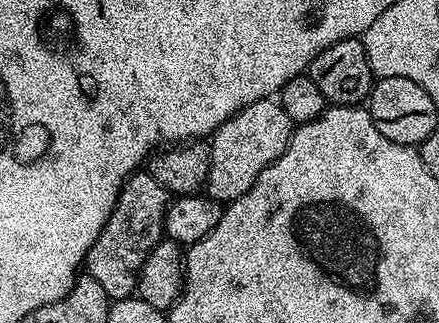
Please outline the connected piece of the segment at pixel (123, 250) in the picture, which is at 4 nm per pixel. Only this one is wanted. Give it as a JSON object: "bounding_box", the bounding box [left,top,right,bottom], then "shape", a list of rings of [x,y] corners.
{"bounding_box":[85,169,168,299],"shape":[[[139,169],[126,178],[118,204],[106,218],[102,232],[86,254],[85,270],[104,288],[111,299],[129,299],[135,294],[138,274],[153,247],[164,238],[168,192],[152,177],[149,170]]]}

